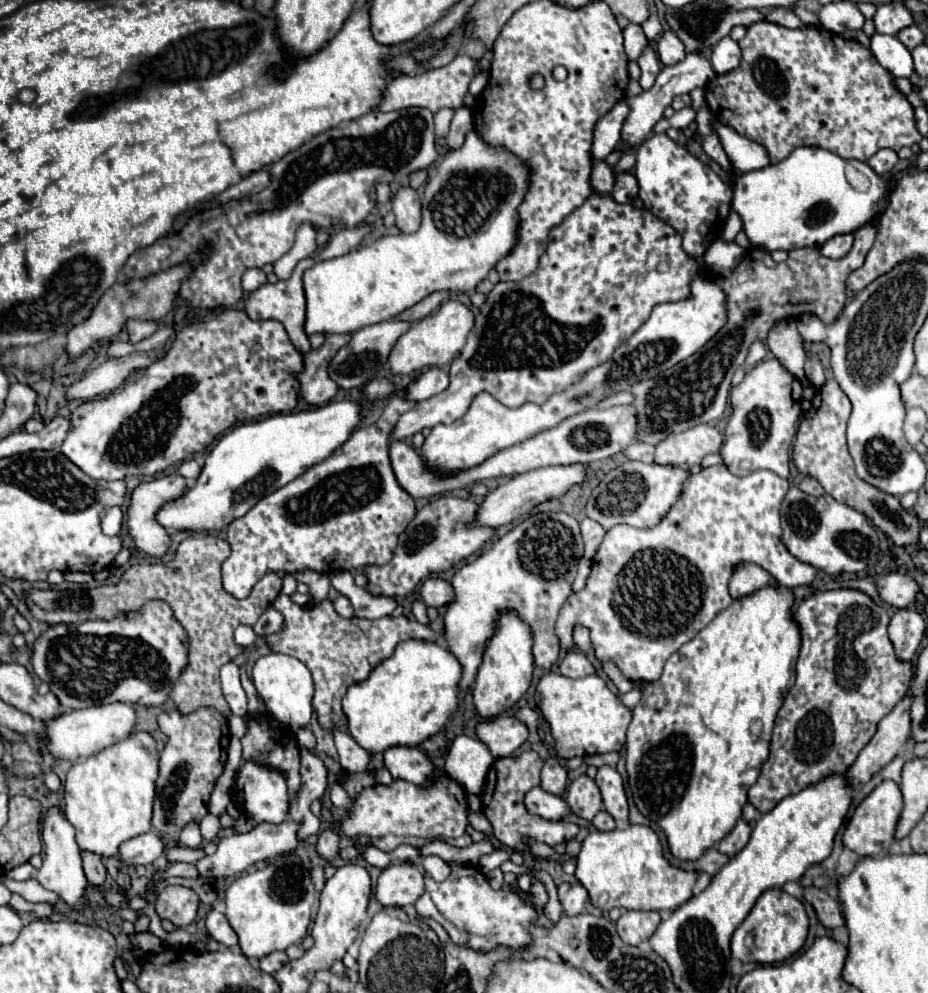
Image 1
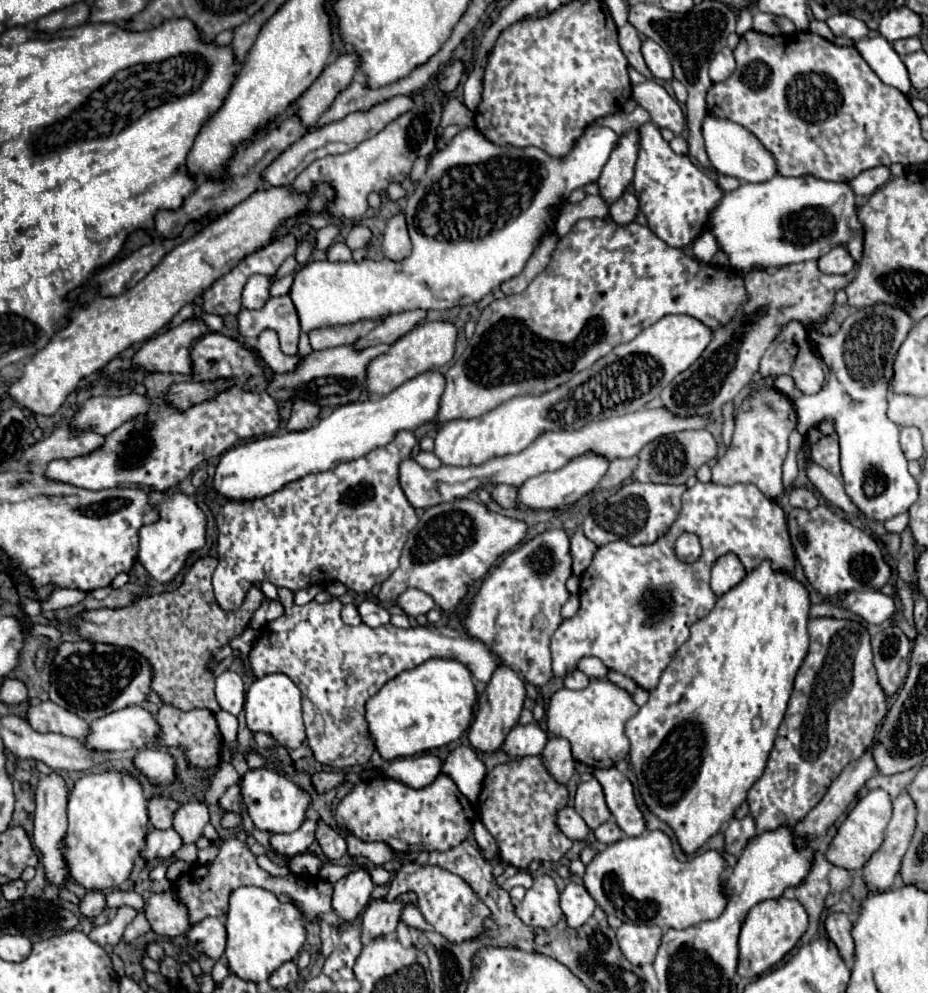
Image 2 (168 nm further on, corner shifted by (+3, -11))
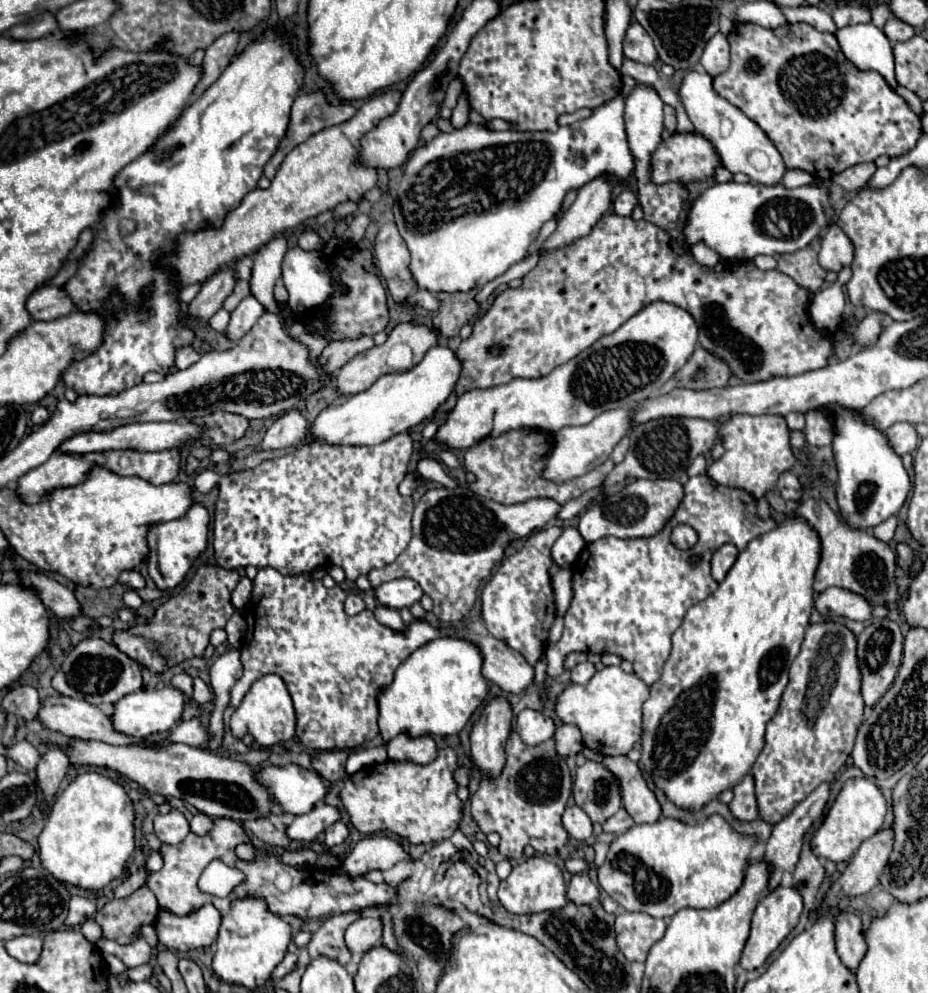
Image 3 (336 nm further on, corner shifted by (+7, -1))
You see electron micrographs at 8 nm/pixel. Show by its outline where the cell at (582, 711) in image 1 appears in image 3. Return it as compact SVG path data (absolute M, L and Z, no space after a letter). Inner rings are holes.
M604 666L586 686L570 684L556 704L562 722L576 724L582 732L584 746L598 750L604 756L628 754L642 736L642 704L650 696L650 686L634 672L626 674L620 666Z

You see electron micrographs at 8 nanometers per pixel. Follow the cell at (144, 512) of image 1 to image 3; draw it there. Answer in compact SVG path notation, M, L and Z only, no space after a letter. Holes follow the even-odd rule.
M196 504L196 506L192 506L192 510L188 510L188 514L184 518L168 522L172 526L158 524L158 526L150 528L148 542L150 542L152 552L158 558L158 568L162 572L168 588L176 588L186 578L186 574L188 574L190 566L196 562L196 558L206 550L206 546L208 546L208 522L210 522L210 516L206 512L206 508L202 504Z

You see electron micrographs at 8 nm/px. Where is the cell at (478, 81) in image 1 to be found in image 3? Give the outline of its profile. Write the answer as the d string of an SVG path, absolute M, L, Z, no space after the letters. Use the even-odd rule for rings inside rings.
M462 94L460 100L458 100L458 104L456 104L456 108L454 108L454 112L452 112L452 118L450 118L452 126L454 126L454 128L466 126L466 124L468 124L468 114L470 114L468 98L466 98L466 94Z

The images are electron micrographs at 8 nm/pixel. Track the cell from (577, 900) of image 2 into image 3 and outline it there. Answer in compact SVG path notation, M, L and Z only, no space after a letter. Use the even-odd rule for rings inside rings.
M576 874L572 876L570 884L568 884L568 898L574 904L590 904L592 900L596 900L600 896L598 884L590 880L588 874Z

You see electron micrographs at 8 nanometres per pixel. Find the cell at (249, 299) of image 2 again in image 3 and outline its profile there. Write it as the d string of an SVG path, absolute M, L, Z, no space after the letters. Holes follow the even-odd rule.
M282 236L272 238L266 242L260 250L254 252L254 270L250 278L250 290L252 296L266 308L266 312L278 314L278 302L272 296L274 284L280 278L280 266L284 260L284 254L288 250L288 244Z

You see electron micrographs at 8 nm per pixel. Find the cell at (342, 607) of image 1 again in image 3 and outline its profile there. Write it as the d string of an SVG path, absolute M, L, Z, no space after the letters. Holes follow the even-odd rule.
M348 594L344 608L346 608L348 614L358 614L358 612L362 612L366 606L364 606L364 600L362 600L360 596L356 596L356 594Z

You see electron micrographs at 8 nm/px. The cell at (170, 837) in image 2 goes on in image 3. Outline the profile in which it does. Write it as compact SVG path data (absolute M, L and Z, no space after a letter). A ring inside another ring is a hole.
M172 808L168 814L158 814L154 818L154 834L158 836L160 842L180 844L188 832L190 832L190 826L186 816L176 808Z

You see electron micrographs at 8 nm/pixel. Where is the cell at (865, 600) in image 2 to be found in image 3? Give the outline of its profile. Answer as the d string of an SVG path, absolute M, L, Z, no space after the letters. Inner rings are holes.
M828 588L822 594L818 594L814 608L822 616L842 616L842 618L858 620L858 622L870 620L872 616L872 606L868 606L864 598L840 588Z

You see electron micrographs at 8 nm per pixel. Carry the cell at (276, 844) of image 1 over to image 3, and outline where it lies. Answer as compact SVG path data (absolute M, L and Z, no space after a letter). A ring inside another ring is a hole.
M326 802L316 804L310 812L296 816L296 820L288 826L288 836L292 840L314 840L320 832L324 832L328 826L340 820L340 810L334 806L328 806Z

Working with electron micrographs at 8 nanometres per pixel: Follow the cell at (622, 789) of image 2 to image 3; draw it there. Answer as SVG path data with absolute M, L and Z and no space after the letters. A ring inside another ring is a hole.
M604 756L604 766L624 782L624 808L632 816L636 824L652 824L662 816L662 808L654 796L654 792L648 788L640 768L636 762L632 762L628 756Z

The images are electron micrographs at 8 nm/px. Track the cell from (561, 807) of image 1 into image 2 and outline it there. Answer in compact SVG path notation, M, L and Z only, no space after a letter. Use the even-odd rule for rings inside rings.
M570 806L558 810L556 824L558 824L558 828L560 828L570 840L584 840L584 836L588 834L588 826L586 826L584 820L576 814L576 810L570 808Z

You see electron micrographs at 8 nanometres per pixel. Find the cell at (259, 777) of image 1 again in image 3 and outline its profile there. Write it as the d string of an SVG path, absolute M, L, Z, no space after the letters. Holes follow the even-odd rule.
M266 766L258 772L258 782L264 782L272 790L272 798L290 814L306 814L316 802L324 800L330 786L324 784L322 776L302 766Z

